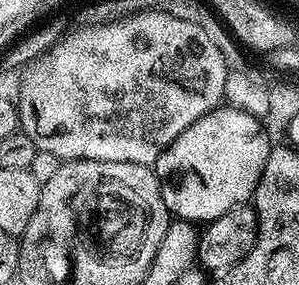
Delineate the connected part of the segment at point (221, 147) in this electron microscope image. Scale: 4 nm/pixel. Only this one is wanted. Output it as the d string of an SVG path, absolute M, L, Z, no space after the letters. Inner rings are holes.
M220 107L197 119L197 123L185 127L185 131L173 139L173 143L156 159L153 166L155 178L161 187L161 199L165 199L165 207L172 218L206 223L225 215L225 211L233 207L248 204L254 198L261 171L265 171L265 159L269 159L273 148L263 124L262 120L240 109Z

